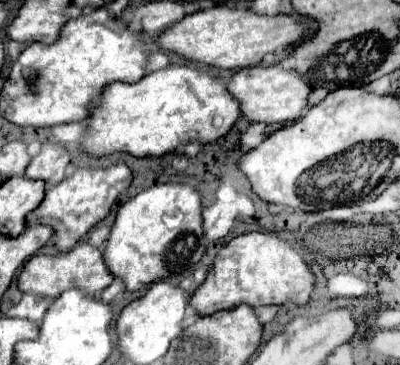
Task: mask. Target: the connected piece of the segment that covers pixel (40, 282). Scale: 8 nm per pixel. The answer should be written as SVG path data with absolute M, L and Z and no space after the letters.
M78 244L68 252L56 252L56 254L38 254L32 256L26 266L22 268L18 276L18 290L26 294L36 294L36 296L46 296L46 298L58 298L64 290L78 288L86 296L96 296L104 288L112 284L114 276L108 272L102 252L90 244Z

